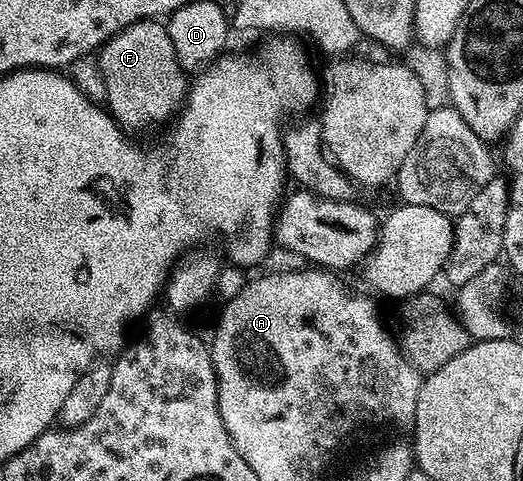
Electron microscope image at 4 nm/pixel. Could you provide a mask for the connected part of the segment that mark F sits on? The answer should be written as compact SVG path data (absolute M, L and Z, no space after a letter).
M161 20L137 21L124 27L103 43L96 56L100 75L104 75L105 108L123 129L165 126L183 108L188 73L176 59L172 39L168 39L168 31Z

